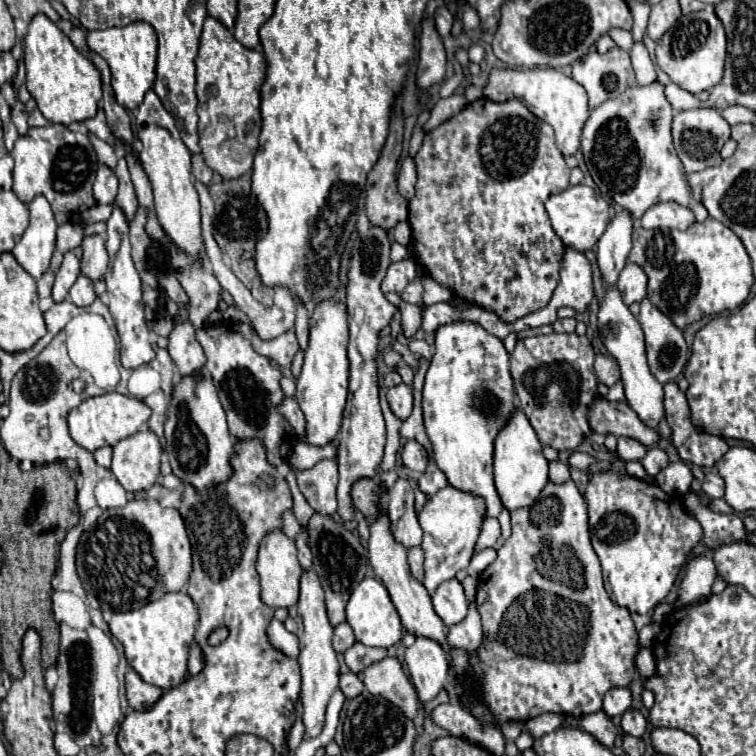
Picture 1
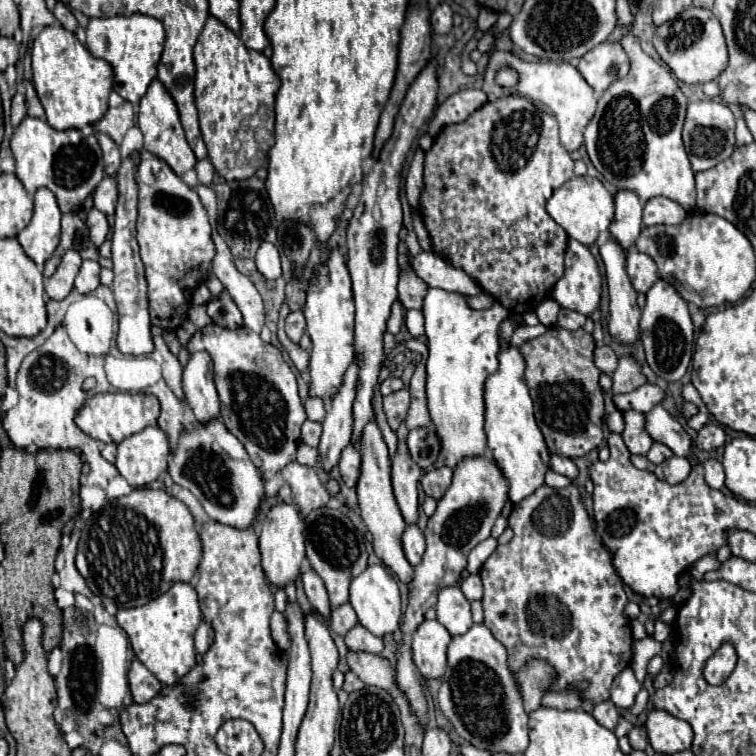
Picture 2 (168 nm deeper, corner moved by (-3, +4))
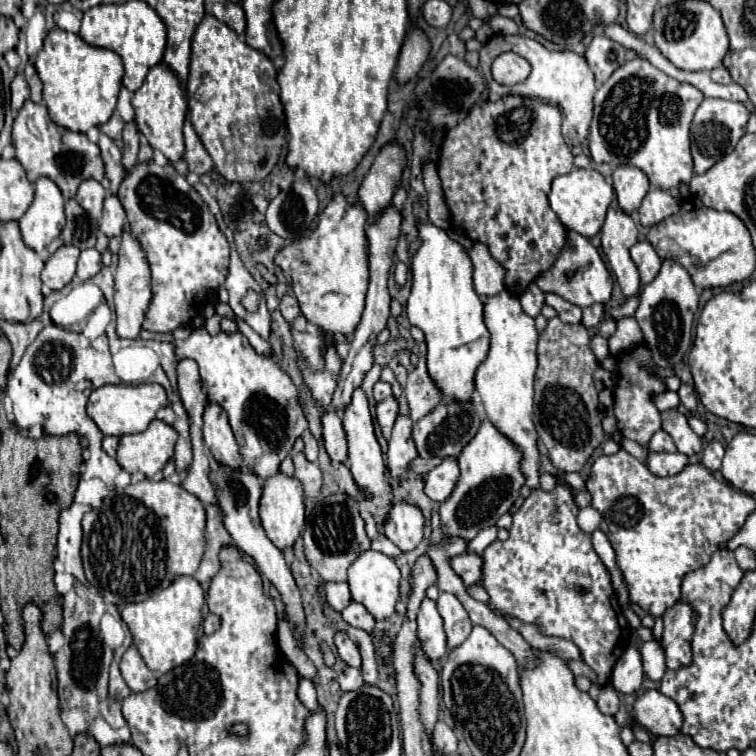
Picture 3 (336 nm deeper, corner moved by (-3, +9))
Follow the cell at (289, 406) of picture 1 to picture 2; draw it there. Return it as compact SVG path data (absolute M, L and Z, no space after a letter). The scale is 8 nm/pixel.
M305 420L303 428L301 428L301 440L309 446L317 446L319 438L321 438L321 422L313 422L313 420Z

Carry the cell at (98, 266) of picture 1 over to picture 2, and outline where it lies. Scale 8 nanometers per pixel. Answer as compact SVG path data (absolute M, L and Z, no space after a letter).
M91 208L89 210L89 216L87 216L87 228L89 228L89 238L91 238L91 244L95 248L99 248L105 238L107 238L107 232L109 232L109 224L107 224L107 218L103 212L99 212L97 208Z

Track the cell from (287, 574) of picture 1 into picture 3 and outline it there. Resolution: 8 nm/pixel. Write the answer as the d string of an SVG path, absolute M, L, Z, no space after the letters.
M281 471L267 477L267 481L263 483L263 491L261 491L259 515L261 515L263 529L275 547L285 549L287 545L293 545L301 533L301 527L305 525L305 505L303 505L301 481L297 477L287 477Z

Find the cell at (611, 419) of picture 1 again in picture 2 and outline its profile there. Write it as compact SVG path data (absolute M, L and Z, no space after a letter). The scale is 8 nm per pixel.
M653 406L645 414L645 430L655 442L661 442L673 450L675 456L687 456L691 448L689 434L681 428L681 424L663 408Z

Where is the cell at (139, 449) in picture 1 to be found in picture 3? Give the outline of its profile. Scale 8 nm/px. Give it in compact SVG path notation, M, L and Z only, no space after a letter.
M153 419L143 433L121 437L117 461L127 473L139 471L145 477L153 477L173 457L177 437L179 435L171 425Z

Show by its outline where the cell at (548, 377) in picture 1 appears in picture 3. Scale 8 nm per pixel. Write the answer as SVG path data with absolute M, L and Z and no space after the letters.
M559 317L549 319L547 329L539 335L539 367L535 373L535 407L533 423L539 439L549 451L549 459L559 473L579 473L593 451L601 445L605 433L601 427L603 405L597 399L593 371L599 367L589 349L589 333L577 323L563 323Z

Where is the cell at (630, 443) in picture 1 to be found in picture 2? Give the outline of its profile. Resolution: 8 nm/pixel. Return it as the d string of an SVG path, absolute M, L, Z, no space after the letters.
M627 410L623 412L623 418L625 418L625 430L623 430L623 442L625 446L629 448L631 454L641 454L645 456L653 444L651 436L645 432L645 418L641 412L635 412L635 410Z

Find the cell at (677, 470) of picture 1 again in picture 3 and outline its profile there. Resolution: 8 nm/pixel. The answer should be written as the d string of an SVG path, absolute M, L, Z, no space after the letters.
M649 451L647 455L647 467L657 477L669 477L683 471L687 465L687 457L683 453L655 453Z

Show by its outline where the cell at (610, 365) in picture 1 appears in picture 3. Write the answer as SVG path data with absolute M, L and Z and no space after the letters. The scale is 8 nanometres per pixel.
M595 335L593 339L591 339L591 351L595 353L595 357L601 361L601 359L605 359L607 355L609 355L609 349L607 349L607 339L605 337L601 337L601 335Z

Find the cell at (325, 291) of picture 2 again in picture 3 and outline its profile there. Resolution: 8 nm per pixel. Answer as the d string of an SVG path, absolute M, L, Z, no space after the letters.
M337 193L317 219L317 227L309 237L293 241L275 255L275 265L291 267L293 295L309 323L319 325L329 335L347 335L361 319L369 283L369 241L365 235L367 211L361 203L349 205L345 195Z

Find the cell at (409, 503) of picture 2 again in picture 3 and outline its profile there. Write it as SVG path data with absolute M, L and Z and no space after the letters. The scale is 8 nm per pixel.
M397 415L391 439L389 439L389 451L387 451L387 467L393 477L403 475L403 471L409 467L409 461L417 457L415 441L411 437L413 421L409 415Z

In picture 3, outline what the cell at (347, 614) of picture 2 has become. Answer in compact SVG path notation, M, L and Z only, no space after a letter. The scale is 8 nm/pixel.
M323 583L325 587L325 599L327 605L335 611L345 609L345 605L349 605L351 601L351 593L349 593L349 585L347 583Z

